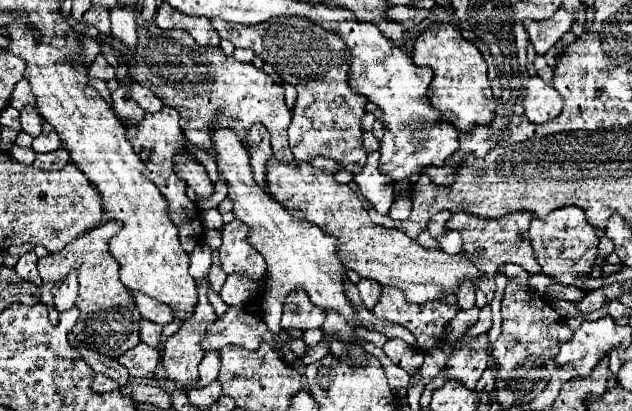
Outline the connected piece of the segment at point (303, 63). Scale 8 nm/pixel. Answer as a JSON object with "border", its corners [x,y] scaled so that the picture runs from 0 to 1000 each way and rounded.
{"border":[[[334,44],[334,58],[350,92],[369,102],[375,117],[397,117],[426,151],[448,195],[470,209],[470,248],[457,307],[457,350],[467,389],[492,394],[498,380],[511,380],[540,394],[546,414],[555,414],[559,423],[574,414],[581,370],[571,350],[574,316],[568,297],[578,277],[581,238],[552,219],[552,122],[546,122],[546,107],[533,83],[521,83],[479,44],[435,44],[407,63]]]}

